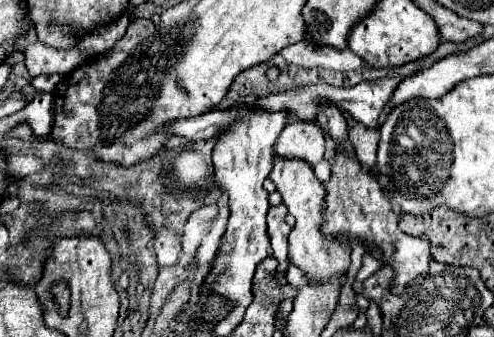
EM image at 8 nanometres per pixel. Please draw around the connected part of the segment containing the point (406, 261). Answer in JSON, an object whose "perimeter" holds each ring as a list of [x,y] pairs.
{"perimeter":[[[335,153],[335,161],[331,167],[331,177],[325,181],[325,219],[321,229],[327,235],[341,235],[349,241],[361,239],[367,245],[377,245],[383,251],[383,263],[395,269],[393,293],[403,293],[405,285],[413,281],[417,275],[429,271],[429,241],[425,235],[413,237],[399,229],[397,215],[393,213],[389,197],[385,197],[383,189],[377,183],[377,175],[365,171],[357,157],[343,157],[343,153]]]}

